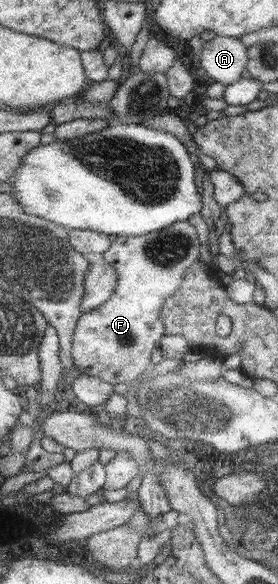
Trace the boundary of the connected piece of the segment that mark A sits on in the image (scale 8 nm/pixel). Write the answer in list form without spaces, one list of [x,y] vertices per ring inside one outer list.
[[[218,35],[203,44],[198,59],[206,73],[216,83],[225,86],[243,79],[243,74],[251,61],[248,47],[241,39]]]

